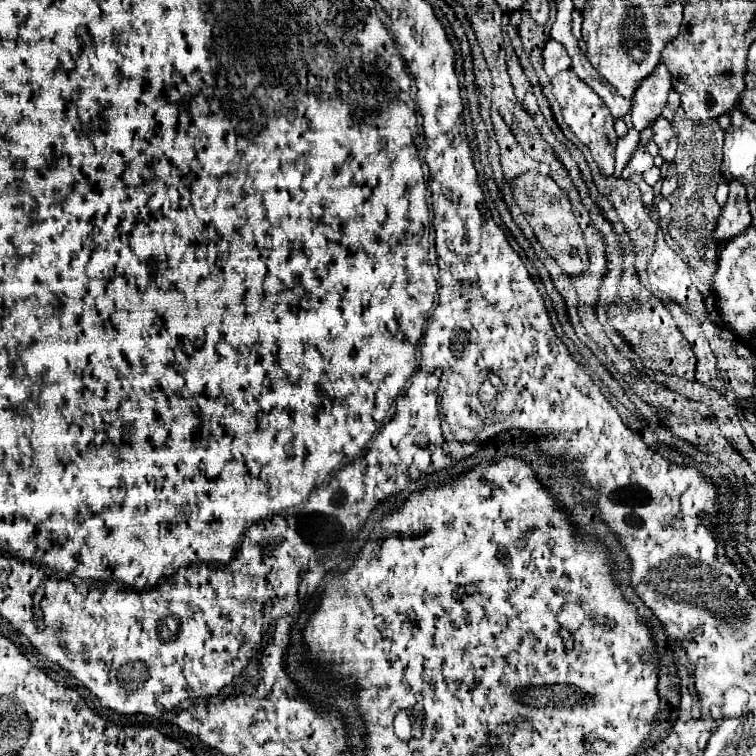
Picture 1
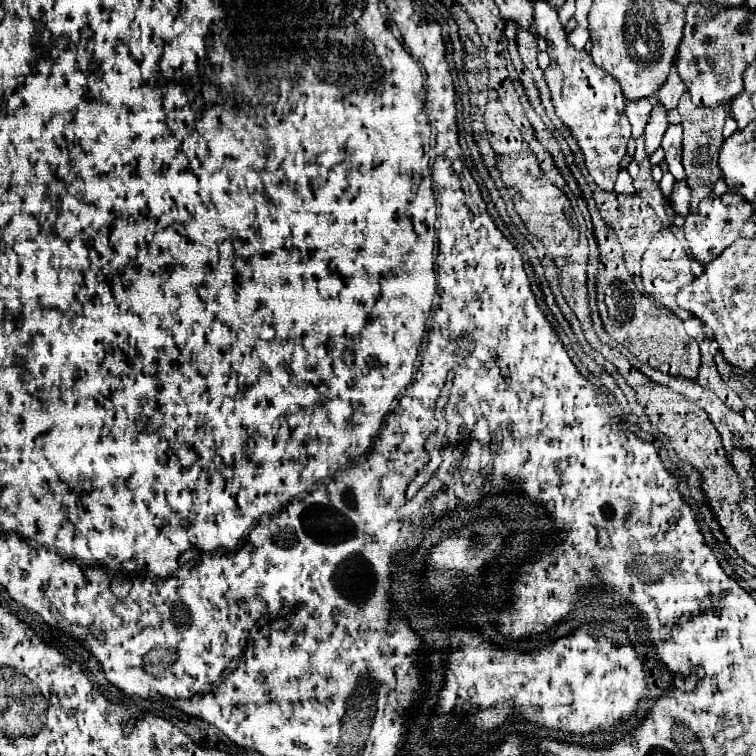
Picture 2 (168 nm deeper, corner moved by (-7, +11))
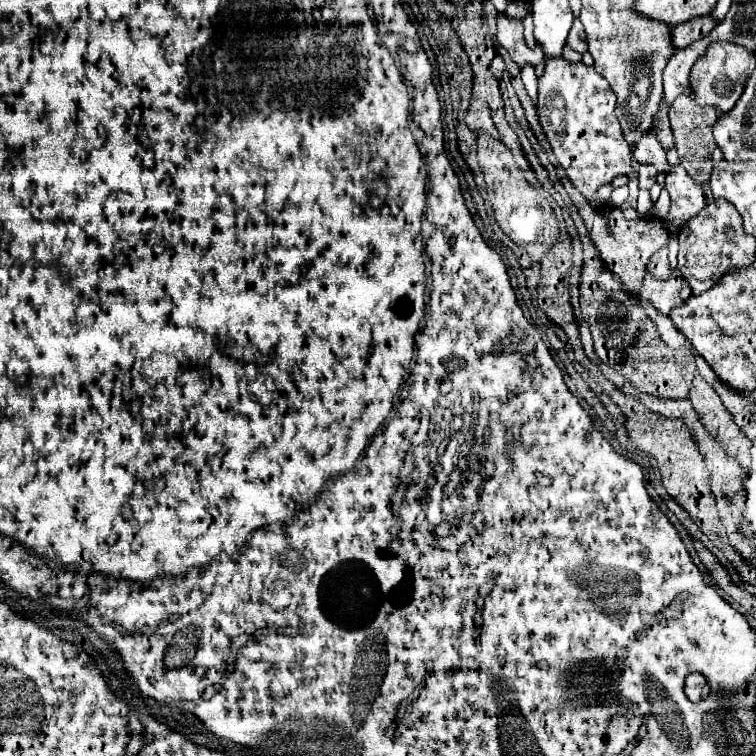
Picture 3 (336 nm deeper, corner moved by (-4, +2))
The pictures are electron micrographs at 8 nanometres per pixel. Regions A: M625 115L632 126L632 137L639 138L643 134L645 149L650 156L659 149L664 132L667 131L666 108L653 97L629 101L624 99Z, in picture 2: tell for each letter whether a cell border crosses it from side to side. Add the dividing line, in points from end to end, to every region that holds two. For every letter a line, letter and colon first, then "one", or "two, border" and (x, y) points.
A: two, border (655, 101), (650, 110), (643, 135)

